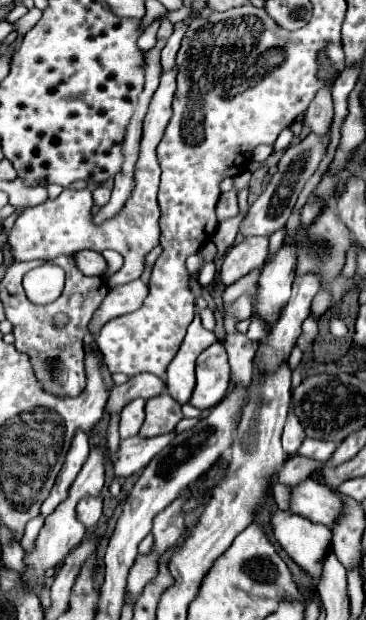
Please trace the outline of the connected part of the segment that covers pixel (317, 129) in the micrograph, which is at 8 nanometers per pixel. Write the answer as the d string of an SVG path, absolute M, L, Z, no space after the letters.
M322 89L318 95L312 99L308 111L306 111L306 125L316 135L326 135L330 129L334 117L334 105L332 105L332 89Z

